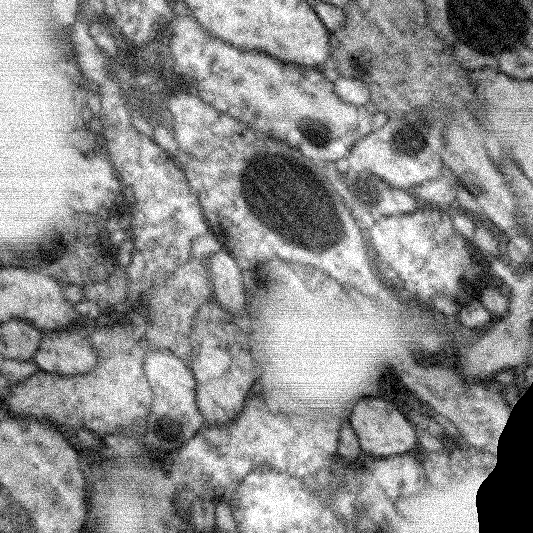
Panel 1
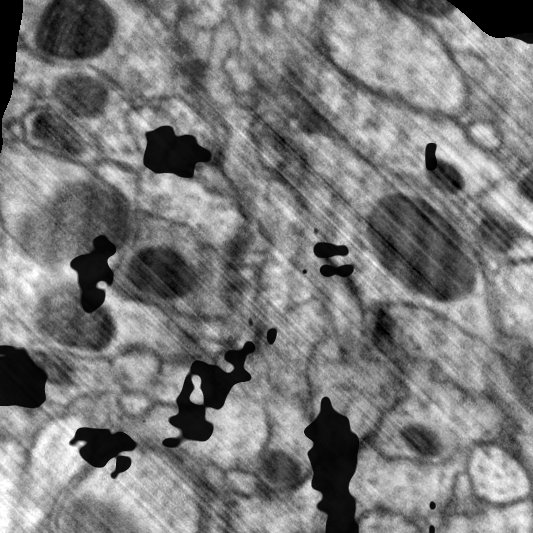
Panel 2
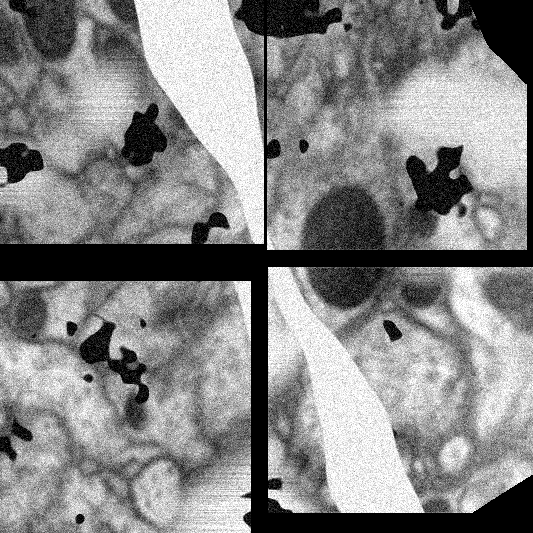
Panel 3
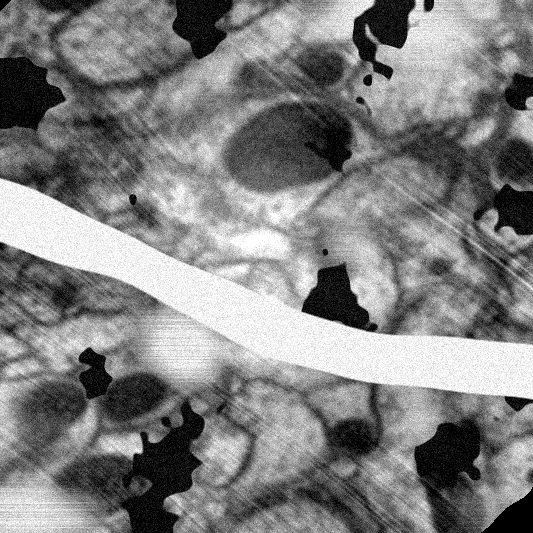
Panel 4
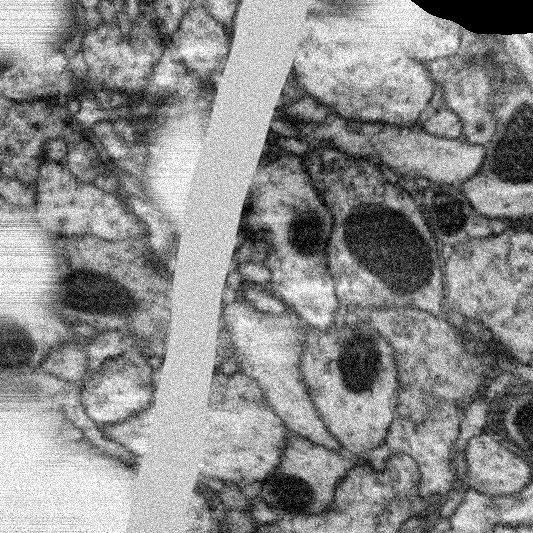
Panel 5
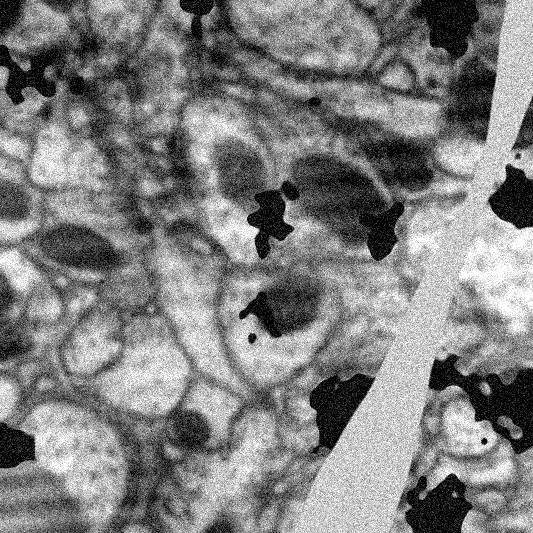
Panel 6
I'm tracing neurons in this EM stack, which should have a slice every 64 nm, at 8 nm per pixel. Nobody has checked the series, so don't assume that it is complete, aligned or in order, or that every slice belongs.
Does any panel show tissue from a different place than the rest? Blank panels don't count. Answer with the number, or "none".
none

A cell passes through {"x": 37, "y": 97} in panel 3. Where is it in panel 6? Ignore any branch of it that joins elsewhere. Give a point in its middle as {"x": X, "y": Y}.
{"x": 46, "y": 307}

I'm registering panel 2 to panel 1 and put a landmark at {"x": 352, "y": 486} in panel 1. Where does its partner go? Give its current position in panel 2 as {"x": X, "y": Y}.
{"x": 465, "y": 532}

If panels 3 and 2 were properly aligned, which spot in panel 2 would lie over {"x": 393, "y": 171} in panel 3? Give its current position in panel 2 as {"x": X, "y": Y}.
{"x": 391, "y": 165}

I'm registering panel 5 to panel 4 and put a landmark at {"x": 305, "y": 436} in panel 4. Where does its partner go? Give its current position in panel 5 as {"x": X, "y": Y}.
{"x": 250, "y": 457}

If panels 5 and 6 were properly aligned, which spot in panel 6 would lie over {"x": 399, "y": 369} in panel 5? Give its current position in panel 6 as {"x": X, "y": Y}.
{"x": 336, "y": 318}

